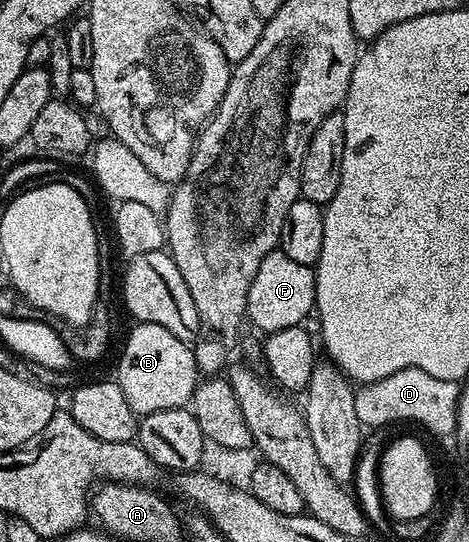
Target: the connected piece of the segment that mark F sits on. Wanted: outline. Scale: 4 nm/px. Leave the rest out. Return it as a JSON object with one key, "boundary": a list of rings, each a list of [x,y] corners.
{"boundary":[[[280,247],[271,250],[259,263],[259,271],[255,271],[255,279],[247,291],[247,307],[245,312],[248,320],[253,320],[253,325],[257,329],[262,329],[262,334],[281,333],[285,329],[290,329],[296,325],[302,324],[305,316],[314,312],[317,303],[317,274],[310,266],[303,263],[295,263],[281,250]]]}

